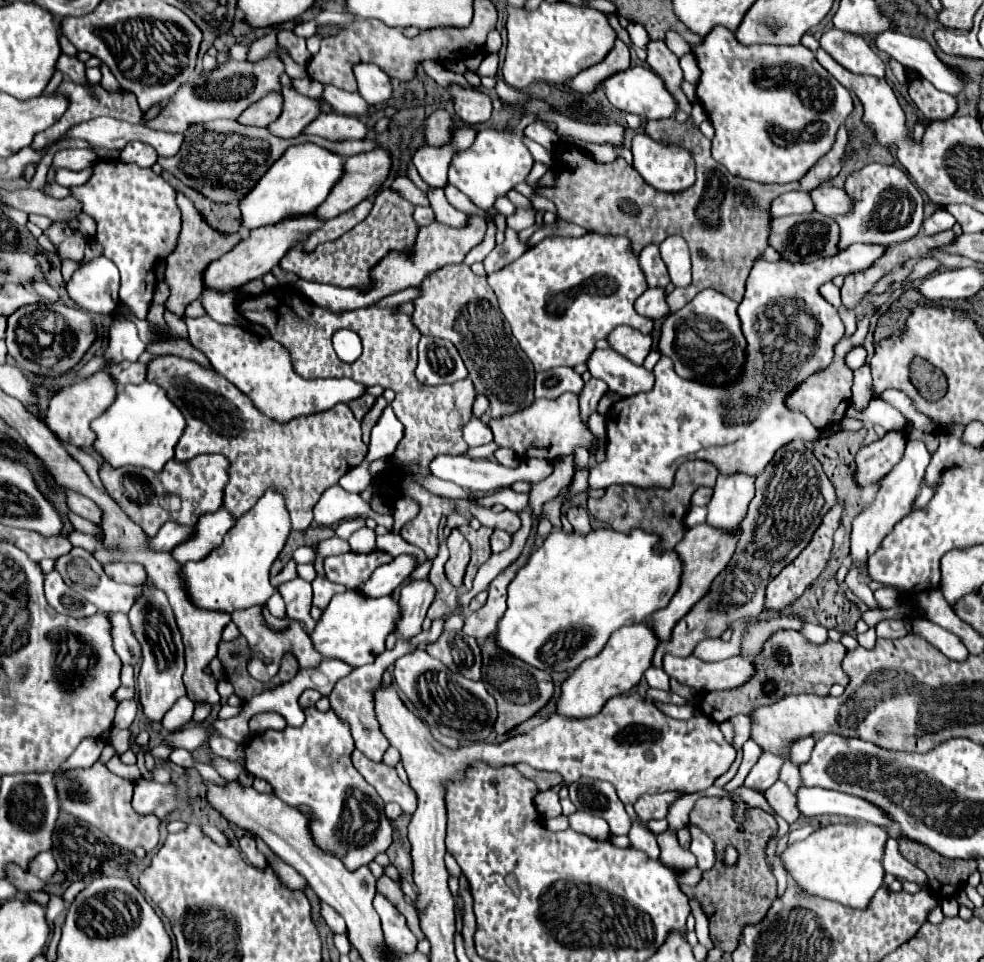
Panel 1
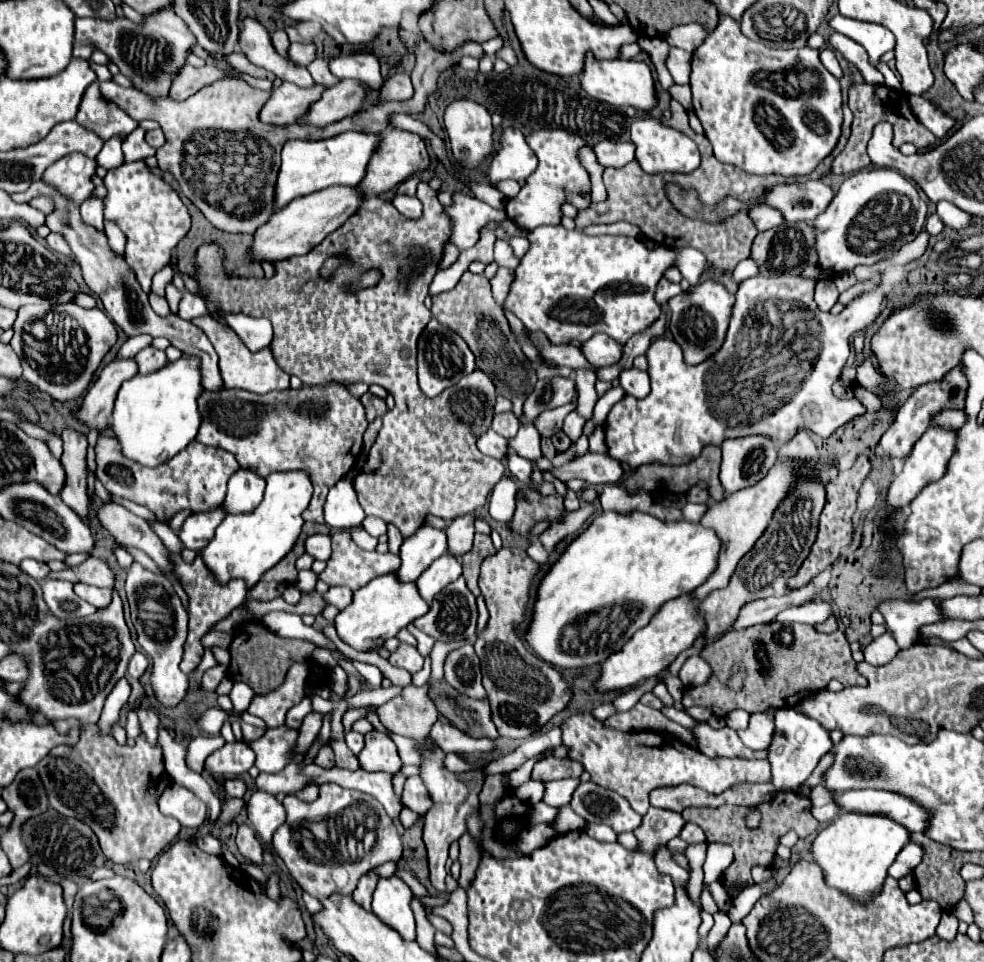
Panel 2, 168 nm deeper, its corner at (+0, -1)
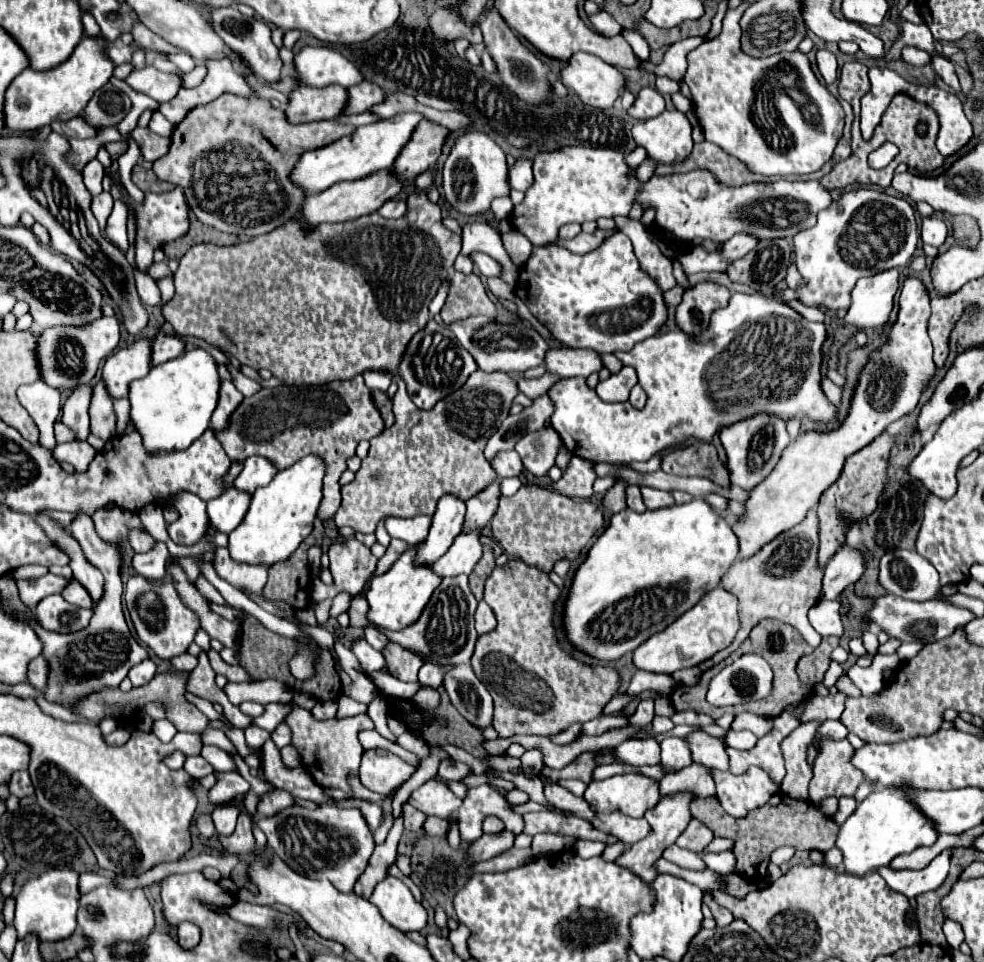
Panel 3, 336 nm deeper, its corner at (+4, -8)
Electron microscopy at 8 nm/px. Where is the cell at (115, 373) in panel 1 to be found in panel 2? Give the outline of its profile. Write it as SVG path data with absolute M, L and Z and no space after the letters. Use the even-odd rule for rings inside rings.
M153 346L143 348L135 358L137 358L137 364L139 364L139 372L159 370L159 368L167 362L165 352L163 352L163 350L157 350L157 348L153 348Z

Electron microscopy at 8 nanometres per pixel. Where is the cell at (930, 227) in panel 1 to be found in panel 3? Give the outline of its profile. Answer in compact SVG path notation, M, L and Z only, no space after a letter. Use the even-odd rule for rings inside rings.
M927 217L921 223L921 239L923 243L939 247L947 237L947 227L939 217Z

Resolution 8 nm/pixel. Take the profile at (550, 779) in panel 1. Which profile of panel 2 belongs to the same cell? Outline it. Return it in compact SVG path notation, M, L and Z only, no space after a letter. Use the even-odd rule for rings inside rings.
M545 758L535 764L533 776L569 776L569 778L579 778L583 774L583 764L575 762L571 758ZM539 770L539 774L537 774Z

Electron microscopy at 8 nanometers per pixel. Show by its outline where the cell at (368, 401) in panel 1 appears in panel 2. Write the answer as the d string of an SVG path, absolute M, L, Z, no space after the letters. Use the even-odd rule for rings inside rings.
M371 392L363 394L363 396L361 396L361 402L363 402L365 408L367 408L367 418L369 418L369 422L373 422L375 418L379 418L379 416L383 416L383 414L387 412L385 400L379 398L379 396L375 396L375 394L371 394Z

